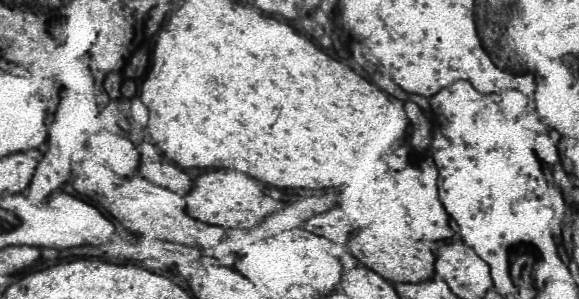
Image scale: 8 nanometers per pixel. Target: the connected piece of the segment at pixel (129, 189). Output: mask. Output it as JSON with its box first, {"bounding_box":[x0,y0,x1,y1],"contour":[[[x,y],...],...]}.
{"bounding_box":[106,174,224,248],"contour":[[[138,174],[122,178],[120,186],[114,188],[114,196],[106,194],[106,212],[114,220],[118,220],[128,232],[144,236],[144,238],[168,240],[168,242],[186,244],[186,246],[194,246],[194,248],[210,248],[210,246],[216,246],[224,236],[222,228],[190,218],[184,212],[182,196],[178,196]]]}

